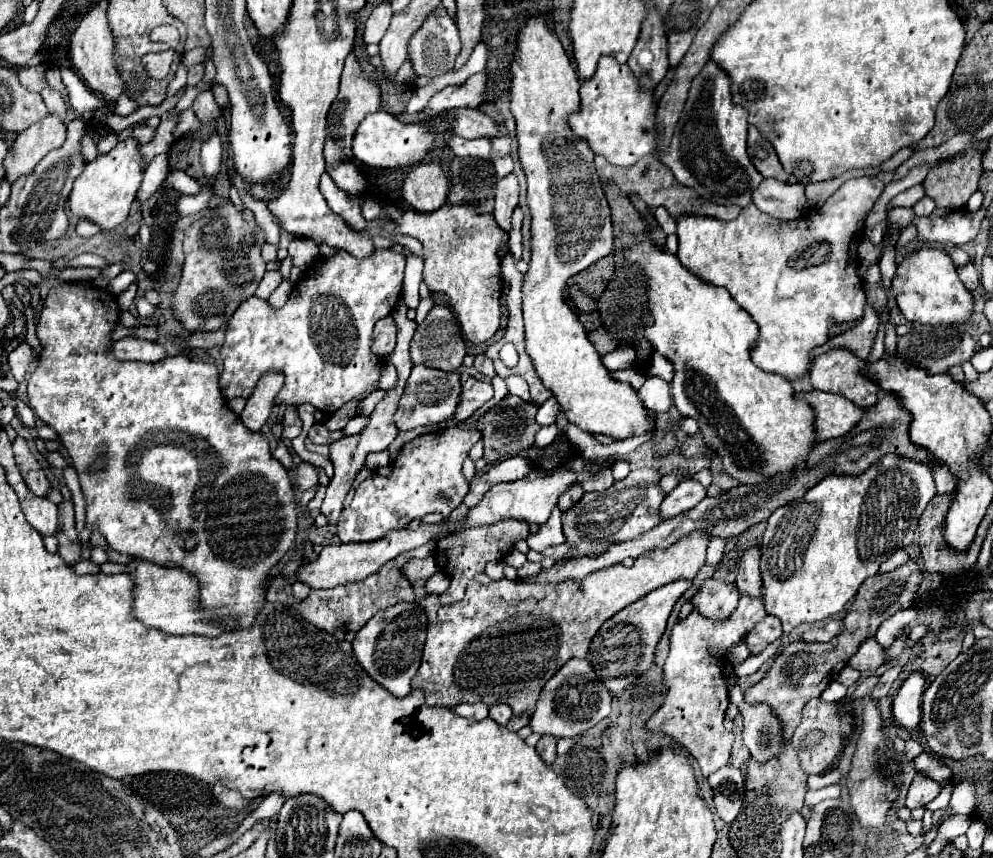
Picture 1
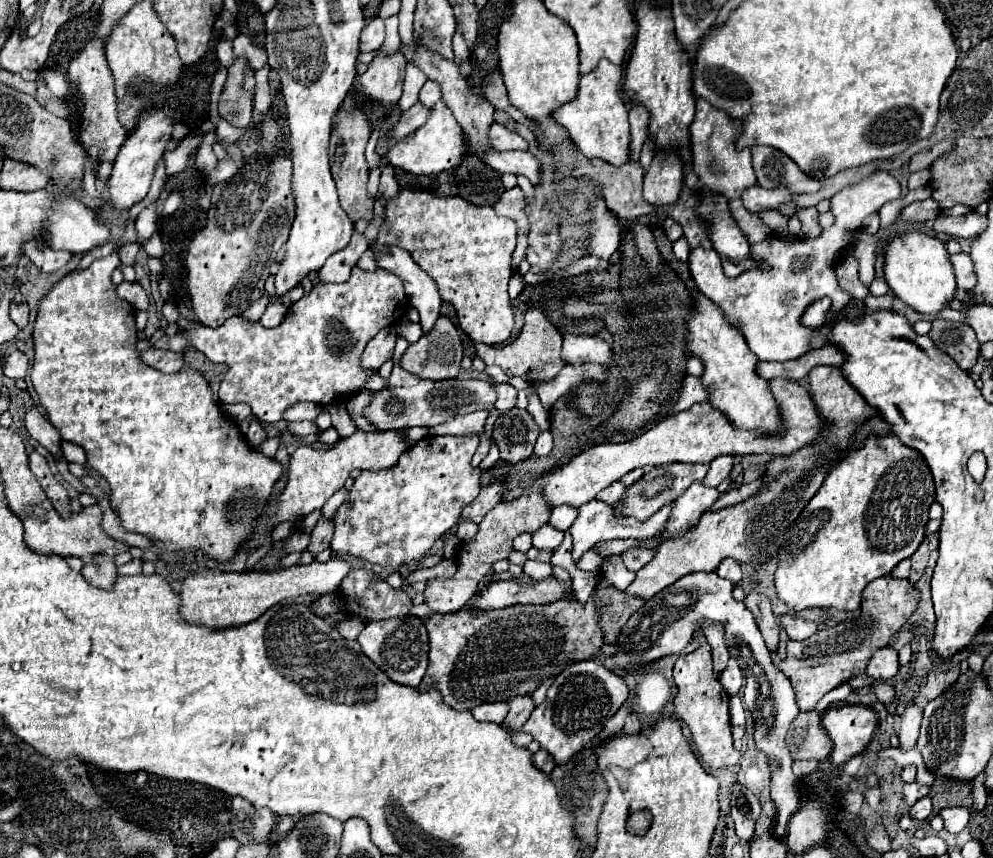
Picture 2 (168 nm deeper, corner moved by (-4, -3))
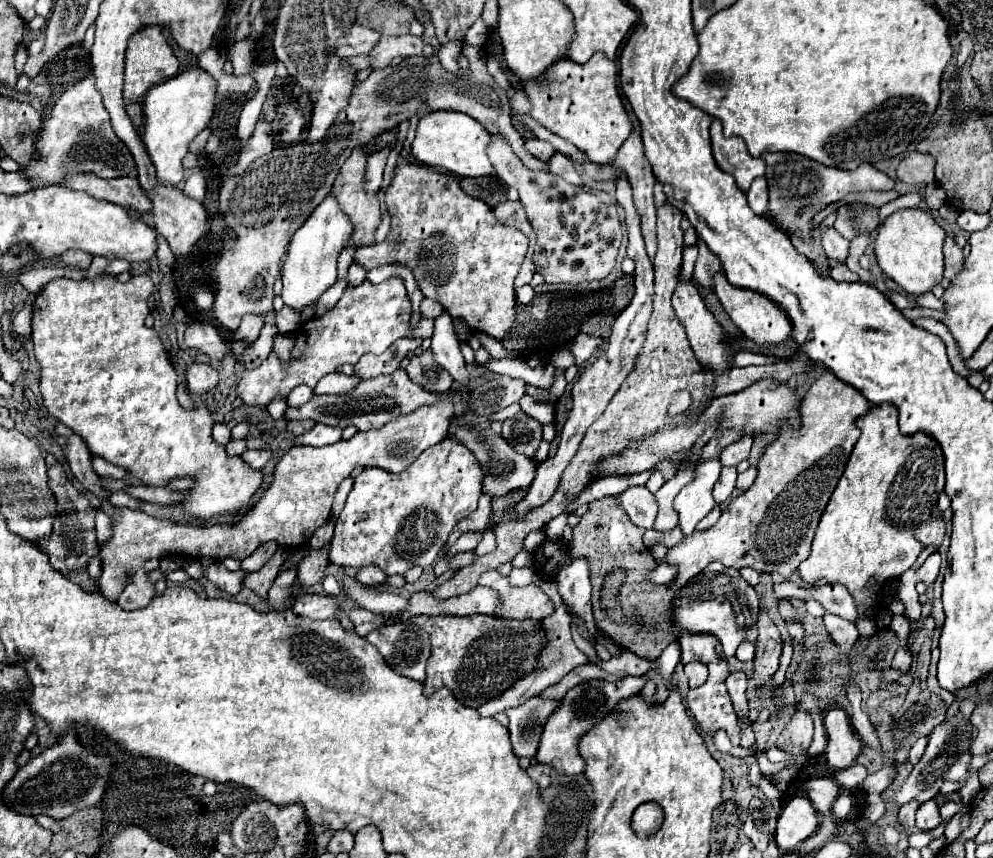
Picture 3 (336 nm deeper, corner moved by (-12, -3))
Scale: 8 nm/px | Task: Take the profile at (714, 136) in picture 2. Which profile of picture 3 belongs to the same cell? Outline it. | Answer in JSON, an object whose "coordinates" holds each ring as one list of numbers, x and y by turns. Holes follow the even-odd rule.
{"coordinates":[[718,119,710,125,710,139,712,139,712,153,716,163,722,167,724,173,730,173,736,179,736,185,742,191,748,191,750,183,764,175,764,161,760,157,750,157,742,141,724,139,722,125]]}

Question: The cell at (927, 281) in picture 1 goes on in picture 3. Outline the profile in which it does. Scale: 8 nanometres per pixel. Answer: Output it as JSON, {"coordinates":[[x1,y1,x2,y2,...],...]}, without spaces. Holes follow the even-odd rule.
{"coordinates":[[898,209,882,225,878,225,878,235,874,241,874,253,878,259,880,269,896,281,906,293,918,297,924,293,930,293,934,285,940,285,944,279,944,257,942,257,942,245,944,245,946,233,940,225,934,223,932,215,922,209]]}

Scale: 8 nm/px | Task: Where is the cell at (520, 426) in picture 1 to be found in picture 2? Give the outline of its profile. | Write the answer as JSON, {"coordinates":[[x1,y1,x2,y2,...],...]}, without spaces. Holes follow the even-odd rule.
{"coordinates":[[510,409,494,423,494,443,500,447,500,459,506,463,520,463,534,451,538,425,526,409]]}

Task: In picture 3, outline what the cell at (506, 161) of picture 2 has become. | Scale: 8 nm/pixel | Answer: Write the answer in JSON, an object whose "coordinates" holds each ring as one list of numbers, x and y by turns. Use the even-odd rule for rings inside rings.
{"coordinates":[[554,153,554,157,550,157,550,161,546,163,548,165,548,173,554,173,554,175,560,175,562,179,570,181,572,185,582,185,582,177,576,173,570,157,562,155,562,153]]}

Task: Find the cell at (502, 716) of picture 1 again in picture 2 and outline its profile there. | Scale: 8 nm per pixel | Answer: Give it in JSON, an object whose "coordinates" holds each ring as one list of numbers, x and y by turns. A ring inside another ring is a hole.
{"coordinates":[[518,695,510,699,510,713,504,719,504,725,510,729,520,729,526,723,526,717,530,717,534,709,534,699,530,695]]}

